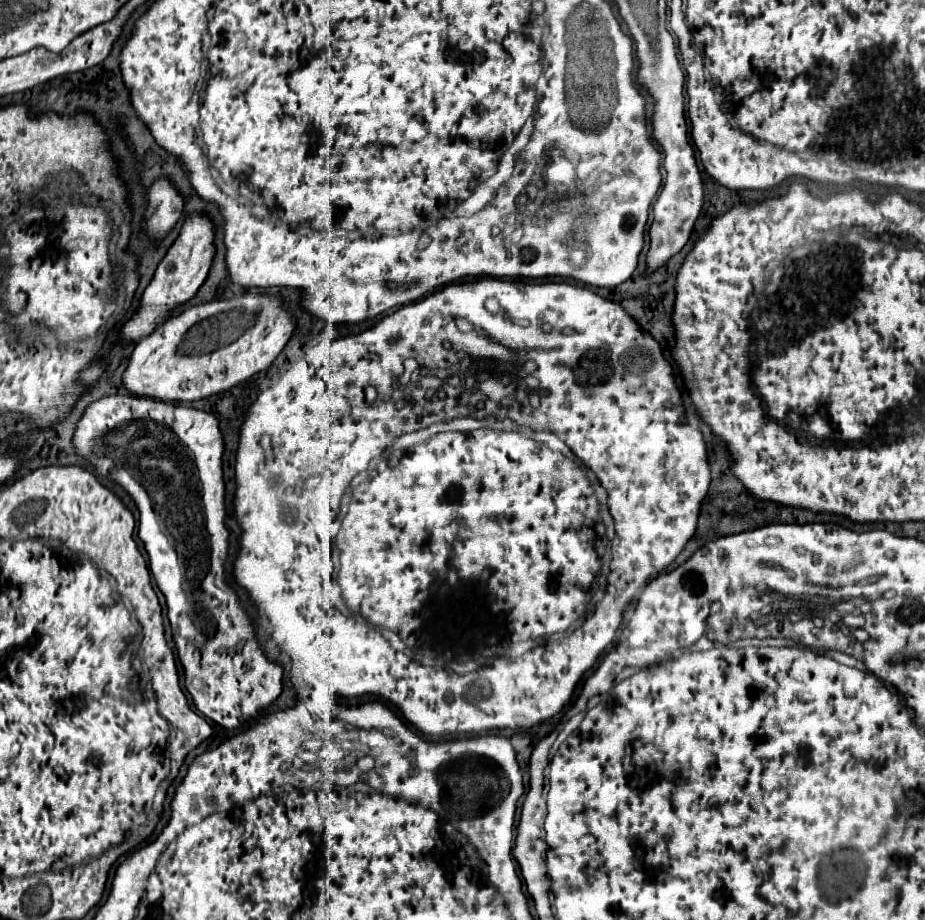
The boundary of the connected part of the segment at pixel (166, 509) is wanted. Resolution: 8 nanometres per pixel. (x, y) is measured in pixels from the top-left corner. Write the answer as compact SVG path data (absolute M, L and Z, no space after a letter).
M110 395L86 409L74 433L74 445L78 455L88 459L98 473L110 473L132 495L140 511L138 537L148 551L152 577L166 597L172 639L186 671L186 689L198 713L224 729L238 729L282 693L282 667L268 661L258 649L254 627L228 583L228 531L224 527L226 511L220 461L224 439L218 429L218 419L202 409L150 397Z

